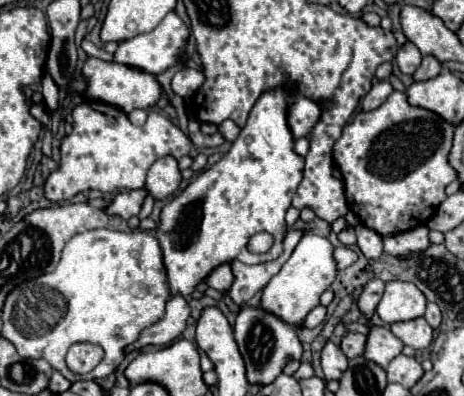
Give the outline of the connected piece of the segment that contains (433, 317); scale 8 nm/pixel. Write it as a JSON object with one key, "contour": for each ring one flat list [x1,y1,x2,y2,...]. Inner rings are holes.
{"contour":[[428,303,428,309,426,309,426,313,424,313,424,319,430,323,432,329,438,329,438,325,440,325,440,321,442,321,442,315,440,315,438,305]]}

